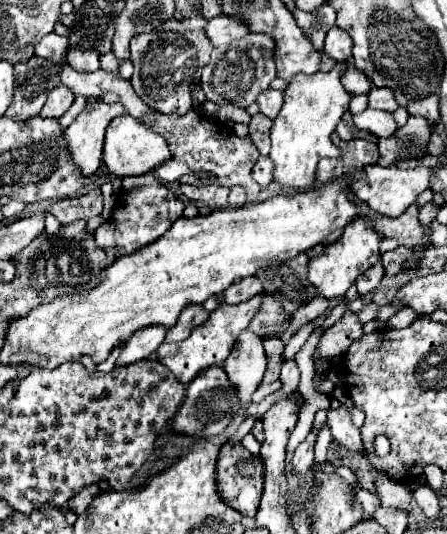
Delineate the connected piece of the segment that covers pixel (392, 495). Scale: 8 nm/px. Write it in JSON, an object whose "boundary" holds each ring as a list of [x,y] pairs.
{"boundary":[[[377,479],[377,489],[381,495],[381,507],[397,507],[409,515],[409,505],[411,505],[409,487],[387,479]]]}

